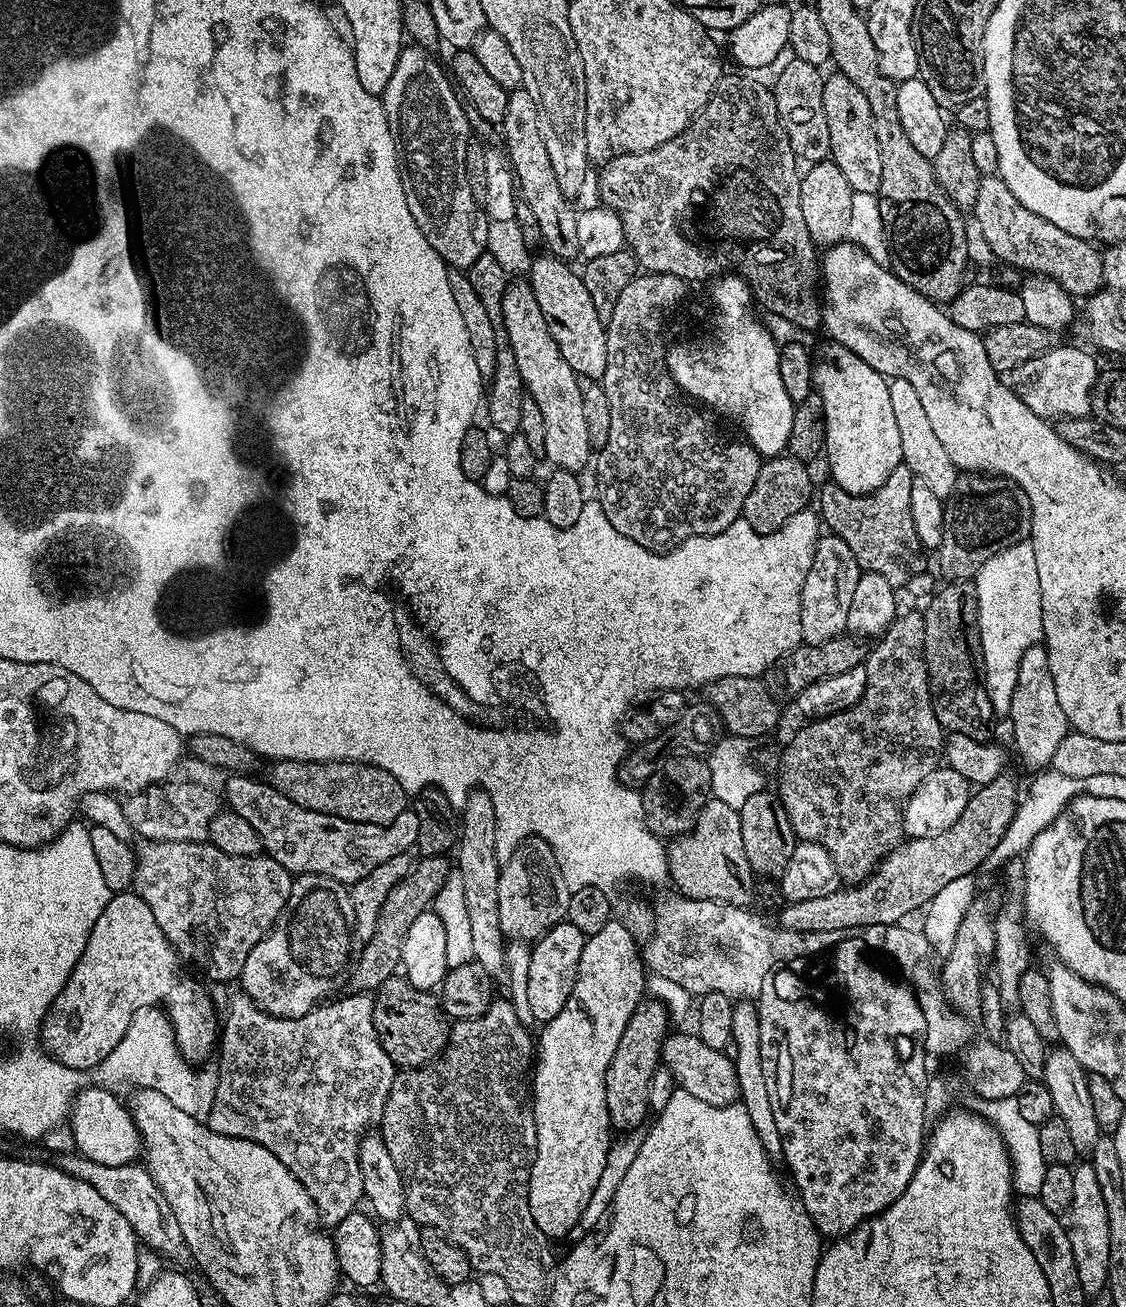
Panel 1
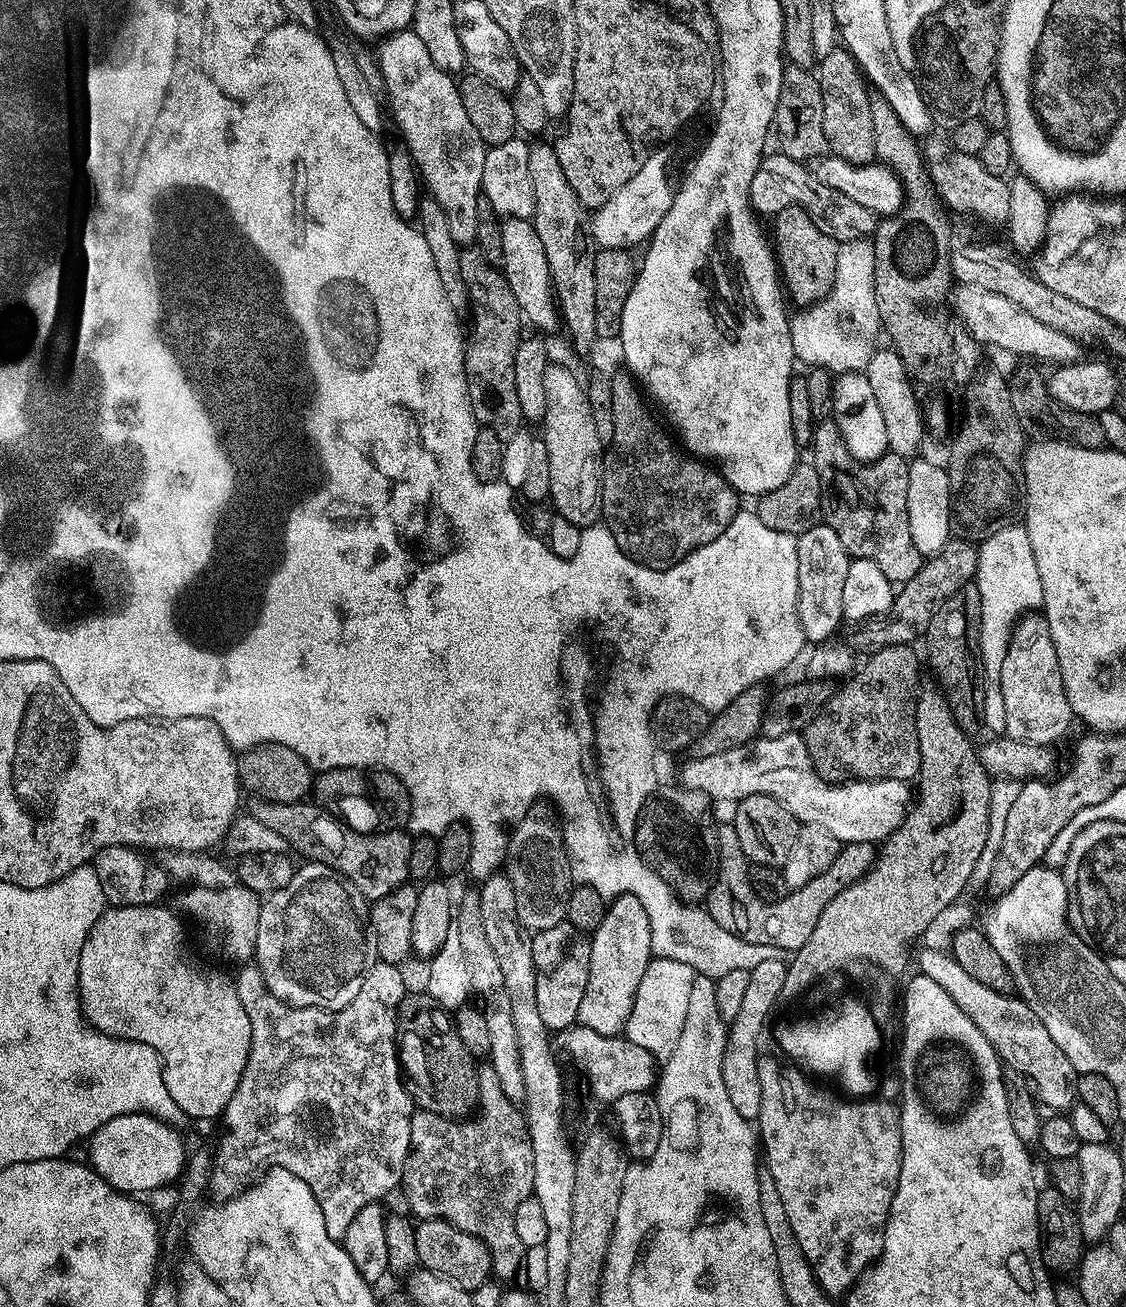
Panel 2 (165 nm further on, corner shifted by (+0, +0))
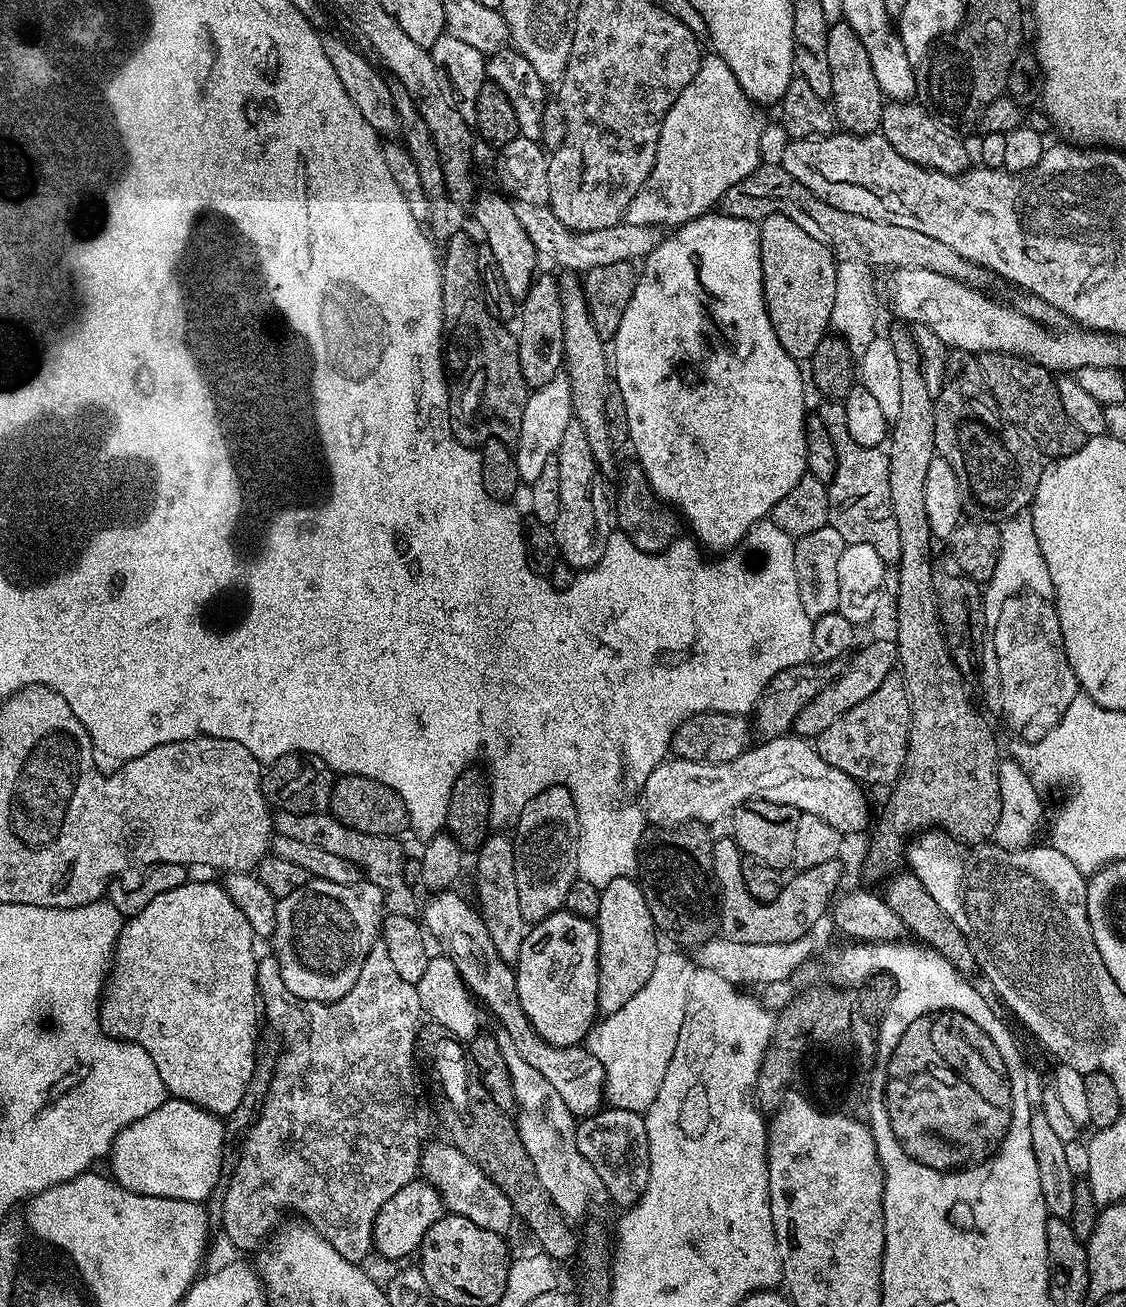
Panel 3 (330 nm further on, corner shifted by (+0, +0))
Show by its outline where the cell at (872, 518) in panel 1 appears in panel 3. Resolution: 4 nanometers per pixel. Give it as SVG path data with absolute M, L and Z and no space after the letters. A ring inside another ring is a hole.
M825 399L818 415L826 426L838 454L838 466L828 485L828 524L842 534L845 544L865 544L878 550L885 565L900 563L902 545L898 538L898 522L894 522L894 506L890 500L890 462L883 447L858 446L846 430L846 410L843 403Z

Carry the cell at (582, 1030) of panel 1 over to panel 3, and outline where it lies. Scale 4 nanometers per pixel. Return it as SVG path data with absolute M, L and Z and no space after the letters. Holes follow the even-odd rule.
M630 876L614 878L614 882L600 889L594 923L598 930L598 1006L601 1013L609 1014L632 1002L646 986L654 971L658 933L644 889Z

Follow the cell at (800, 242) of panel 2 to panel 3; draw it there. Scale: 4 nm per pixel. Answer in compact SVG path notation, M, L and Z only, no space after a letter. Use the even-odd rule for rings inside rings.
M775 212L759 221L760 257L764 297L774 334L786 354L798 362L811 361L818 342L829 335L836 293L836 265L831 248L818 238L810 238L794 218Z

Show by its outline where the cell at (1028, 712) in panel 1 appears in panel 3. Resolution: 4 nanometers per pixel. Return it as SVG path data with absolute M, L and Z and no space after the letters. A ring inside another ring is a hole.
M1023 591L1019 596L1006 598L1002 602L1002 610L998 614L998 626L990 629L990 638L994 642L994 650L998 658L998 682L1002 706L1000 712L1008 719L1008 724L1021 740L1029 742L1041 740L1054 730L1054 726L1066 714L1070 702L1078 695L1076 675L1066 658L1062 626L1058 622L1055 607L1043 600L1038 594Z

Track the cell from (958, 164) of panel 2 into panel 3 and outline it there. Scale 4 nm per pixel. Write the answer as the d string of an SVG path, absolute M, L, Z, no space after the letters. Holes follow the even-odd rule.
M885 103L878 132L886 138L886 142L890 142L890 146L894 146L894 150L898 150L898 154L902 154L902 158L923 168L933 168L935 172L959 176L970 167L968 148L956 137L959 135L945 126L938 117L932 115L923 103Z

